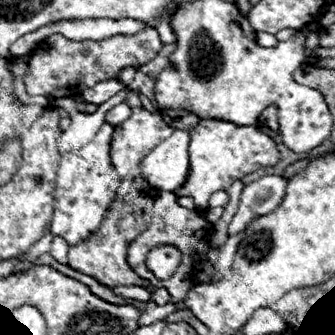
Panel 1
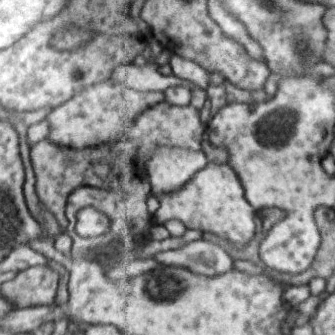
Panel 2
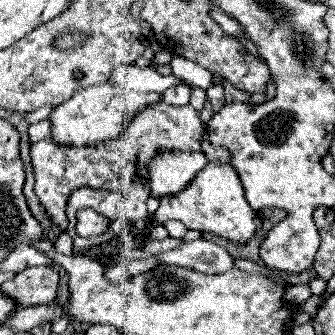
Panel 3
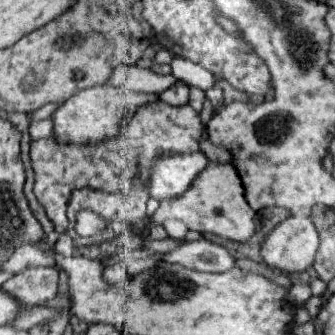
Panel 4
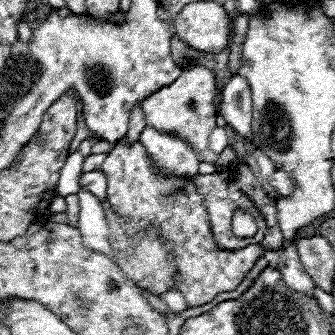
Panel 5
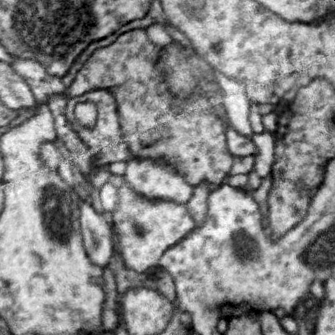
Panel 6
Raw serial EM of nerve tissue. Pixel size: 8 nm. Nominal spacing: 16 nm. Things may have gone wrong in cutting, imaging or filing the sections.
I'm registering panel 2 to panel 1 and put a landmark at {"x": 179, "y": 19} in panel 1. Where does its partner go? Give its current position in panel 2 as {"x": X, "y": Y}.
{"x": 291, "y": 85}

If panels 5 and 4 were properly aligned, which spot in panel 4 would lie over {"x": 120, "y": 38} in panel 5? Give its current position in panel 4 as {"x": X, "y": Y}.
{"x": 307, "y": 159}

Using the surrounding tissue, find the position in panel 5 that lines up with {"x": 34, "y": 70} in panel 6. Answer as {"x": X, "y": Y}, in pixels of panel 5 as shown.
{"x": 293, "y": 277}

